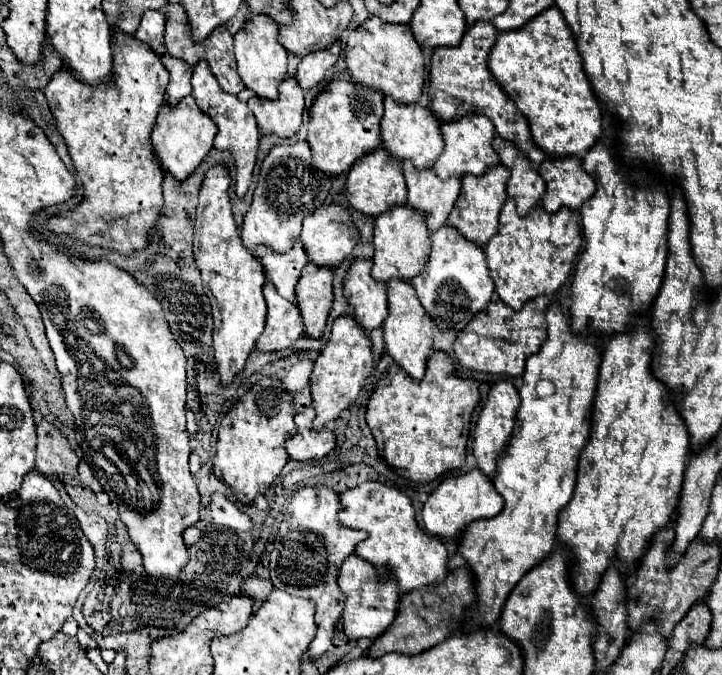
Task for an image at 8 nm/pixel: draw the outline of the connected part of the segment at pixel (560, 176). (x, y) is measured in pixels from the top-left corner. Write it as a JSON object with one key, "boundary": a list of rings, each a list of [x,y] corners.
{"boundary":[[[566,156],[560,160],[544,160],[540,176],[546,182],[542,196],[542,208],[546,212],[558,212],[560,208],[578,210],[596,188],[594,178],[584,172],[578,156]]]}

